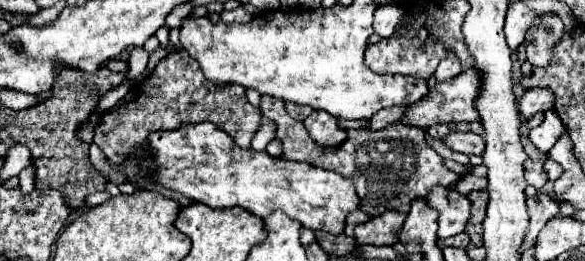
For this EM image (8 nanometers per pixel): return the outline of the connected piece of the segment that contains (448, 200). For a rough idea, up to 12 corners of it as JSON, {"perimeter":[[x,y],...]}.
{"perimeter":[[433,187],[425,197],[439,213],[439,237],[463,231],[469,199],[455,189]]}

